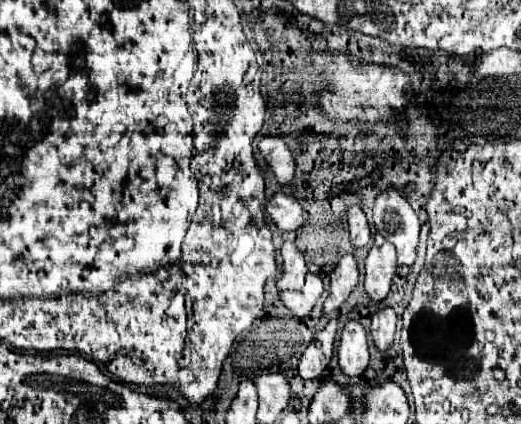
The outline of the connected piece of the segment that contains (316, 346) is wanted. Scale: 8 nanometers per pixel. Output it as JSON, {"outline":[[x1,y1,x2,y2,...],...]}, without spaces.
{"outline":[[324,331,320,333,320,337,314,337,314,341,306,347,306,351,300,357,298,363,298,375,302,379,316,379,320,377,320,373,328,367,328,361,332,357,332,347,334,347,334,335]]}

